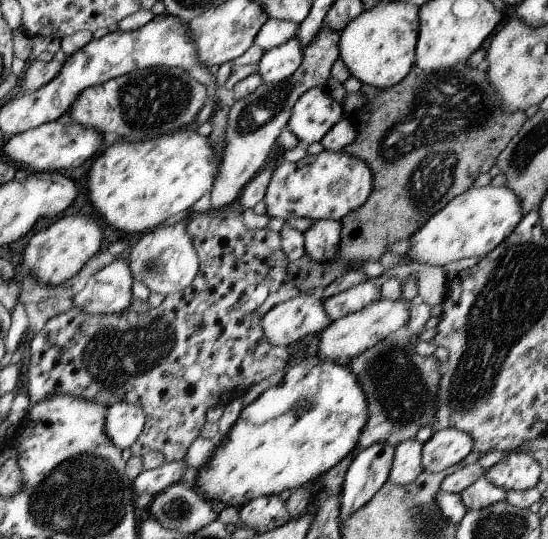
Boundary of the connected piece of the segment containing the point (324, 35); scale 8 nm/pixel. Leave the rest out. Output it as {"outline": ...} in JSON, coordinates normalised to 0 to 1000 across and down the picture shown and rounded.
{"outline":[[[591,43],[577,69],[555,87],[549,115],[540,132],[511,150],[504,161],[476,154],[445,184],[425,187],[416,202],[416,224],[409,245],[409,273],[403,280],[403,299],[398,325],[383,351],[383,391],[398,391],[409,384],[425,382],[434,369],[445,341],[453,340],[467,319],[478,314],[482,297],[505,263],[511,247],[518,243],[529,217],[529,204],[544,180],[566,163],[589,163],[600,145],[600,132],[609,111],[617,108],[617,76],[620,61],[602,58]]]}

